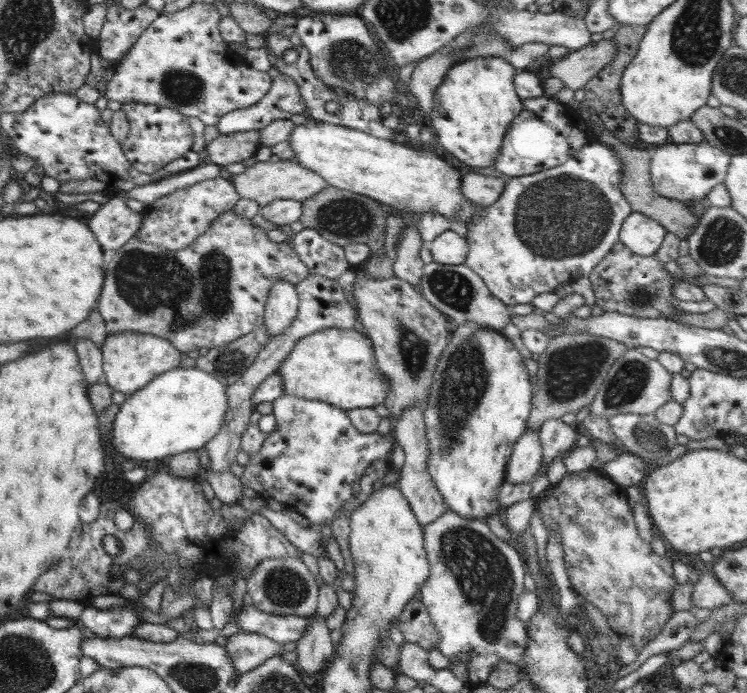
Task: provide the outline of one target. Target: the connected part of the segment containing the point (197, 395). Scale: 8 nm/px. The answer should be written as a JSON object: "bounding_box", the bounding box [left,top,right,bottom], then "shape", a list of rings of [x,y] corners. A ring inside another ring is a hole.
{"bounding_box":[112,367,228,460],"shape":[[[198,367],[174,368],[155,376],[144,388],[125,395],[114,390],[112,402],[119,405],[113,421],[114,450],[129,460],[159,460],[205,447],[222,428],[228,409],[226,386]]]}

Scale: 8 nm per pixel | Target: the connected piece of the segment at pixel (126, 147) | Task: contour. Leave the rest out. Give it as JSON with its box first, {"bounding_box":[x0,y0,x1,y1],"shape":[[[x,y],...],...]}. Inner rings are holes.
{"bounding_box":[120,102,194,174],"shape":[[[128,102],[122,104],[120,109],[126,113],[126,119],[130,122],[128,136],[122,141],[121,147],[134,169],[144,174],[154,174],[192,148],[194,134],[188,124],[189,118],[173,108]]]}

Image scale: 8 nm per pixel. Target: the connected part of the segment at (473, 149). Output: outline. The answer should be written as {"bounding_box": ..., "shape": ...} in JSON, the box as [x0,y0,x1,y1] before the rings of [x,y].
{"bounding_box":[430,56,522,168],"shape":[[[490,56],[490,58],[476,58],[454,64],[446,76],[442,78],[442,85],[436,90],[434,107],[430,114],[430,124],[438,144],[458,158],[462,164],[471,168],[486,168],[492,166],[498,158],[502,142],[510,123],[522,110],[521,99],[516,95],[514,87],[514,73],[517,70],[508,59]]]}

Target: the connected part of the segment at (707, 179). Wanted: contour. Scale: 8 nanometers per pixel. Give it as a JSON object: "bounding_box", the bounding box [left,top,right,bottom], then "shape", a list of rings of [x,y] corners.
{"bounding_box":[650,142,730,202],"shape":[[[709,142],[666,144],[651,148],[650,178],[659,195],[680,202],[706,199],[712,187],[722,184],[730,165],[730,155]]]}

